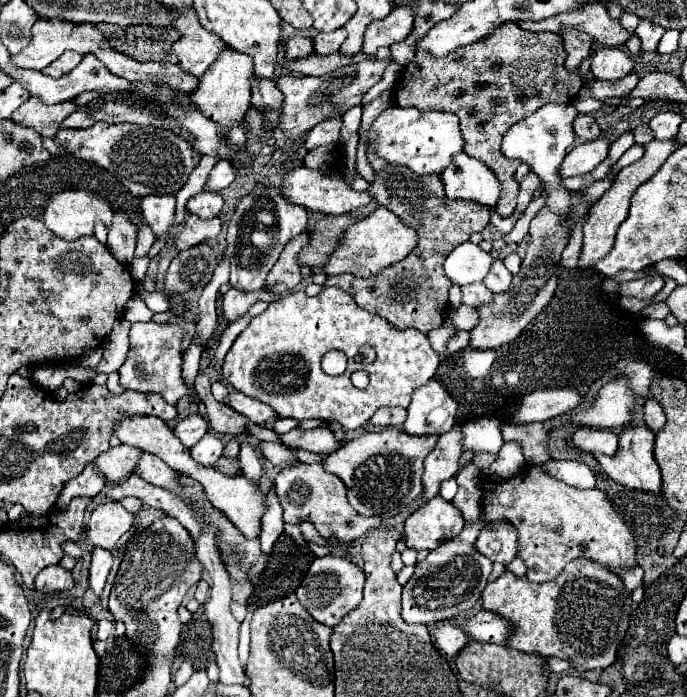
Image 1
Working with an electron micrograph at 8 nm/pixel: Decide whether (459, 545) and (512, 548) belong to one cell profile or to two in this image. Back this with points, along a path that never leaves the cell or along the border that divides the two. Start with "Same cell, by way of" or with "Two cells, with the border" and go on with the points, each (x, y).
Two cells, with the border (488, 521), (488, 524), (480, 530), (478, 539), (475, 539), (475, 549), (493, 563)

